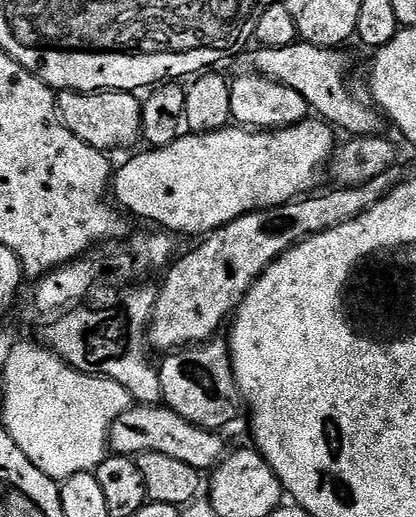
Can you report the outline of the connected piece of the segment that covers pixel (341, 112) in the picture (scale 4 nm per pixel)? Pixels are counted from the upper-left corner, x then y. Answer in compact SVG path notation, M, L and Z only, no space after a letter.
M297 42L281 48L257 47L256 52L248 56L248 64L253 73L276 80L298 90L306 98L309 109L317 117L323 118L329 125L341 128L353 136L374 136L381 131L382 116L371 103L363 104L352 97L348 89L348 56L340 48L319 48L313 44Z

